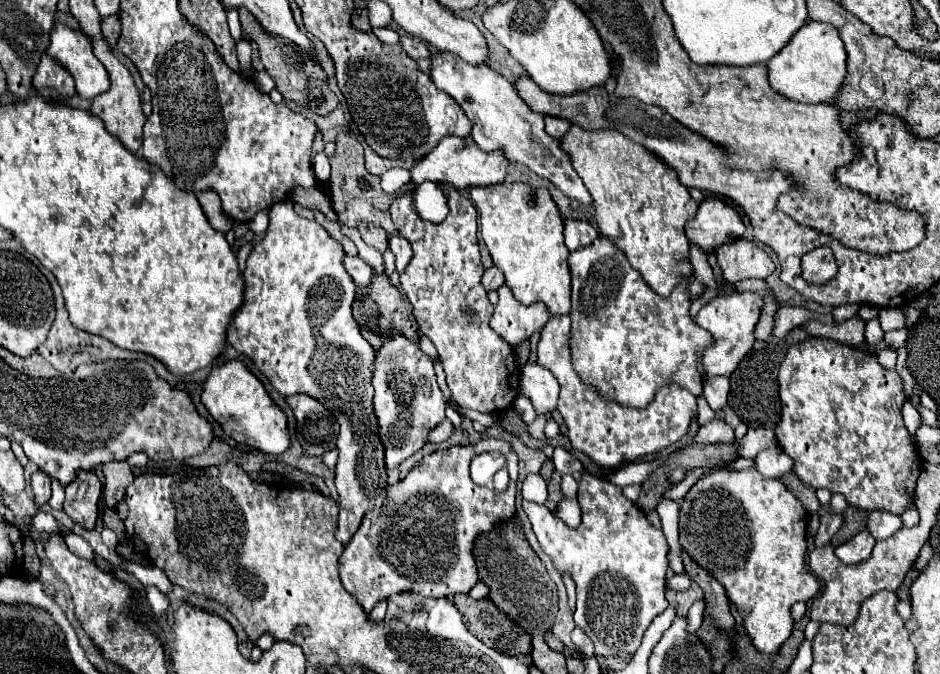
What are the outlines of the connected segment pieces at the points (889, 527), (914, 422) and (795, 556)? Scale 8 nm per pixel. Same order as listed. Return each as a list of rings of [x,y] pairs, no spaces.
[[[872,510],[868,516],[868,530],[876,540],[892,538],[894,532],[898,532],[902,526],[902,518],[886,510]]]
[[[906,402],[906,404],[904,404],[902,416],[904,416],[906,428],[910,430],[910,434],[914,434],[916,428],[918,428],[918,424],[920,424],[920,414],[918,414],[918,410],[912,406],[912,402]]]
[[[712,470],[702,476],[680,506],[680,544],[726,590],[754,646],[774,654],[792,632],[792,604],[808,602],[820,584],[806,568],[808,512],[780,482],[750,470]]]

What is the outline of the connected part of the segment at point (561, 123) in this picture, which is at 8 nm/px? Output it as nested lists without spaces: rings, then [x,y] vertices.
[[[544,116],[546,118],[546,132],[554,138],[562,138],[566,134],[566,130],[570,128],[570,122],[568,120],[562,120],[562,118],[554,118],[554,116]]]

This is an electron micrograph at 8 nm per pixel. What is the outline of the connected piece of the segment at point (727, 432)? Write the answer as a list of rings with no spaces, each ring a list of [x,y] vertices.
[[[714,418],[712,422],[700,426],[698,434],[694,436],[692,442],[734,442],[734,428],[730,424],[726,424],[724,420]]]

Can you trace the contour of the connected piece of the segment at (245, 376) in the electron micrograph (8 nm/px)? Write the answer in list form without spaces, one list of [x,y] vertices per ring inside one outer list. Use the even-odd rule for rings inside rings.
[[[230,360],[222,366],[212,368],[202,390],[202,404],[208,408],[212,418],[224,428],[224,432],[238,444],[252,446],[258,452],[280,454],[288,448],[286,414],[272,402],[262,382],[248,372],[240,360]]]

